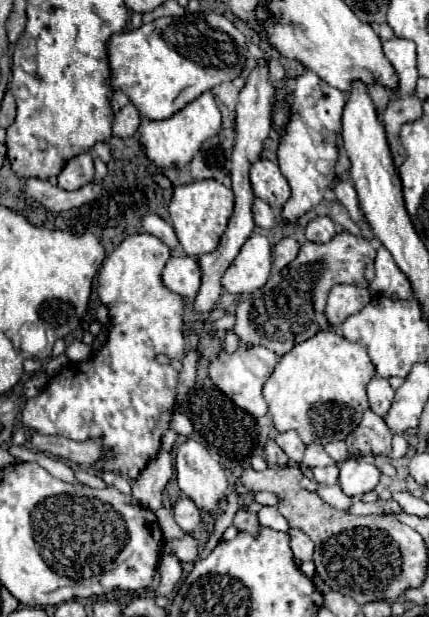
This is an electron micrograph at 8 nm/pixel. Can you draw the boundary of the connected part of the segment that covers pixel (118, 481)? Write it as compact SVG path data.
M99 472L97 474L99 478L105 480L105 484L111 484L115 488L119 488L123 494L129 494L131 492L131 486L129 486L129 478L117 474L117 472Z

